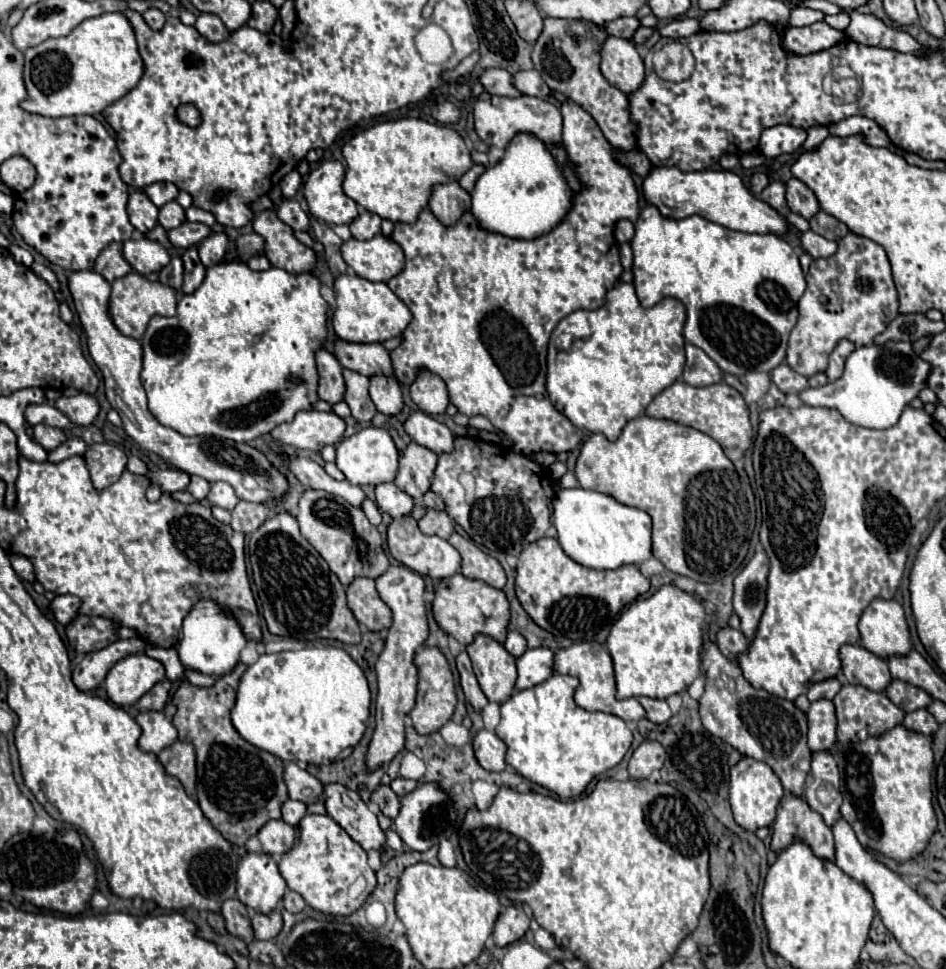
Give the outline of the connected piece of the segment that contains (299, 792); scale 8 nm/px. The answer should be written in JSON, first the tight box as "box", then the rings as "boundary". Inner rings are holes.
{"box":[284,764,322,802],"boundary":[[[286,764],[284,766],[284,782],[288,786],[288,794],[292,800],[300,800],[300,802],[314,802],[320,798],[320,792],[322,792],[322,782],[308,774],[306,770],[298,768],[296,764]],[[306,790],[310,794],[306,794]]]}

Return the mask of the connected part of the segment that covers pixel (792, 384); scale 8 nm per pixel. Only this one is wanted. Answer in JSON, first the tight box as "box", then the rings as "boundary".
{"box":[772,364,808,394],"boundary":[[[780,364],[776,366],[772,372],[772,382],[784,392],[784,394],[798,394],[804,388],[808,388],[808,380],[804,376],[800,376],[798,372],[794,372],[788,364]]]}

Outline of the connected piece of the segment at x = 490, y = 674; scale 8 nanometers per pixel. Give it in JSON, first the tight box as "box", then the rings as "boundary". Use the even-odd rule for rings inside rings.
{"box":[466,634,516,704],"boundary":[[[476,634],[466,652],[488,700],[498,704],[506,702],[516,684],[516,658],[500,642],[484,634]]]}

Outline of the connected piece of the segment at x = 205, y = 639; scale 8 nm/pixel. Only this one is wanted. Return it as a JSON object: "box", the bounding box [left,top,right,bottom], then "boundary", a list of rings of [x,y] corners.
{"box":[176,600,246,676],"boundary":[[[198,600],[190,614],[184,618],[182,626],[182,640],[178,642],[176,650],[184,666],[198,670],[202,674],[216,674],[222,676],[234,668],[240,658],[240,650],[246,646],[246,636],[242,632],[240,622],[224,612],[224,606],[214,600]]]}

